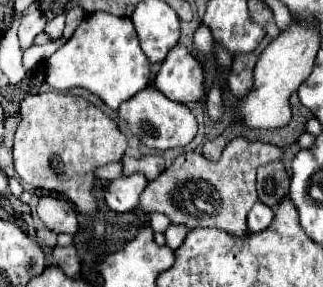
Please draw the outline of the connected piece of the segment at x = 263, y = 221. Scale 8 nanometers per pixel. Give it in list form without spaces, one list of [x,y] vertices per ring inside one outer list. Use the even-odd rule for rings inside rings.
[[[255,202],[247,214],[247,228],[249,232],[261,232],[271,224],[271,220],[273,220],[273,210],[261,202]]]

